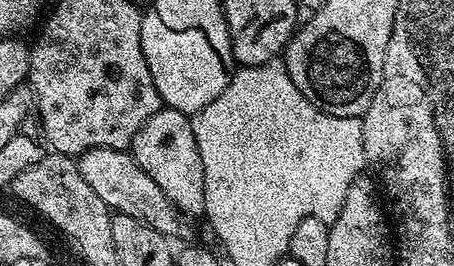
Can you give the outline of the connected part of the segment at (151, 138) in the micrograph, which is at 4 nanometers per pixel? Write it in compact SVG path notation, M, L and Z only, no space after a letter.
M161 108L152 119L140 127L134 137L132 152L136 163L156 179L160 191L172 199L178 212L187 218L202 217L206 211L204 203L204 163L196 147L196 135L192 131L192 120L187 114L175 109Z

